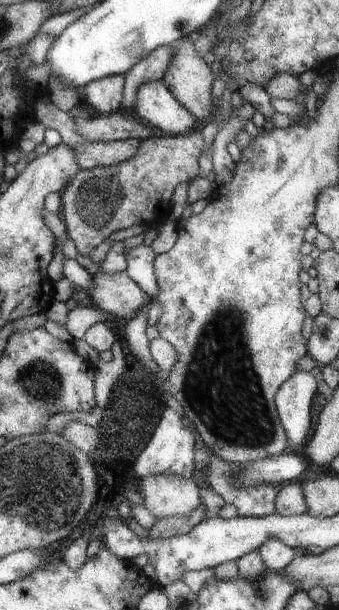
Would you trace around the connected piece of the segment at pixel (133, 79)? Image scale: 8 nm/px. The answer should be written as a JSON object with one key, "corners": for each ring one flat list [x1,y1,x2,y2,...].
{"corners":[[172,44,167,46,157,46,149,55,143,57,124,71,125,79,122,89,121,107,133,108,133,101,135,101,135,91,139,89,139,83,145,81,157,81,162,79,169,59,171,59]]}

